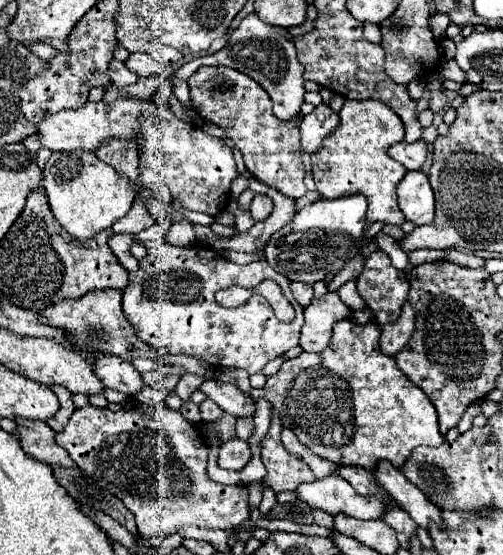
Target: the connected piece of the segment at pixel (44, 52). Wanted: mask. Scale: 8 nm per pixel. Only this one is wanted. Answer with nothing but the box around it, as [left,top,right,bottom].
[28,42,56,60]

